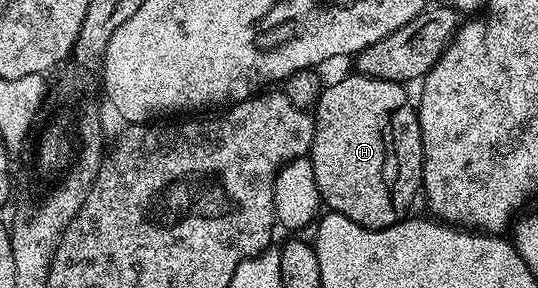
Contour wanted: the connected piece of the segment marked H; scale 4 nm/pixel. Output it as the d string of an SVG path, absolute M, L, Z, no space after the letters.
M352 74L352 76L345 77L344 80L337 81L336 84L328 83L324 87L323 93L319 95L319 101L313 105L315 133L313 134L309 159L313 166L313 178L317 178L317 190L319 191L320 201L330 211L340 212L342 216L357 222L362 228L388 228L393 226L398 220L408 219L410 212L407 211L410 210L411 203L415 200L415 195L418 197L421 192L423 183L423 139L419 129L419 113L412 97L411 100L407 97L407 90L402 84L394 84L388 80L373 78L372 76Z

